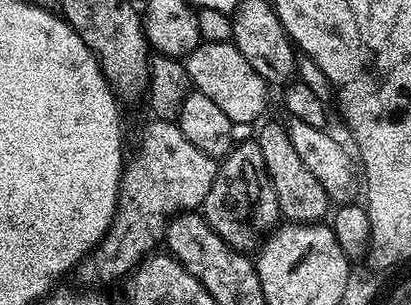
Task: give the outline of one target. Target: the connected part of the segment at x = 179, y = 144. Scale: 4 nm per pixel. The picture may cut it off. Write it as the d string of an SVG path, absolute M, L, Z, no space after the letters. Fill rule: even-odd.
M155 119L143 131L139 139L139 148L135 156L126 160L123 173L119 177L119 196L115 202L115 216L111 218L105 237L87 258L80 262L78 274L88 275L91 279L100 279L103 283L111 283L114 279L130 276L135 268L156 250L155 247L164 242L168 222L183 212L194 212L202 208L205 197L215 180L216 160L210 159L197 145L185 141L185 133L181 133L178 122Z

